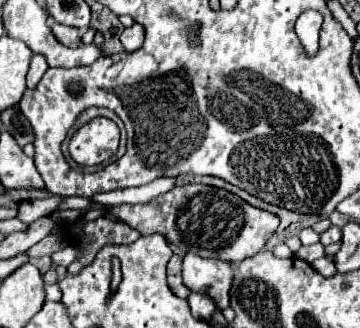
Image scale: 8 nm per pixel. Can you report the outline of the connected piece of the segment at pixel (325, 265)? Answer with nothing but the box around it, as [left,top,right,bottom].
[311,257,337,277]

